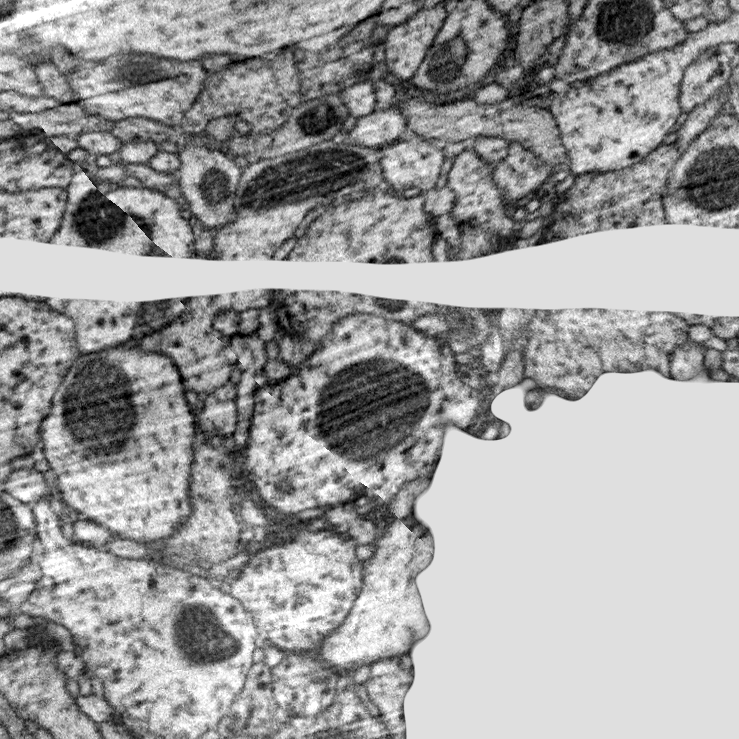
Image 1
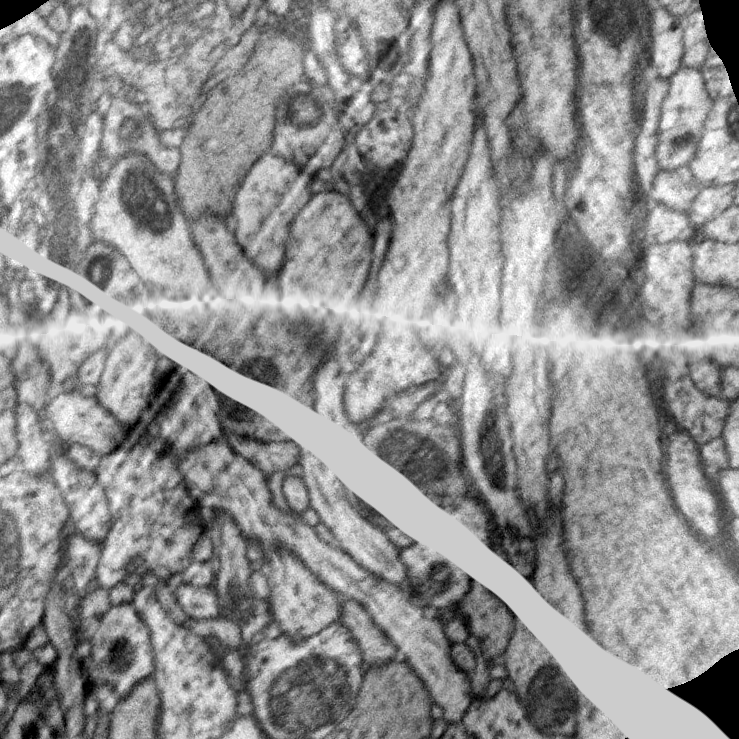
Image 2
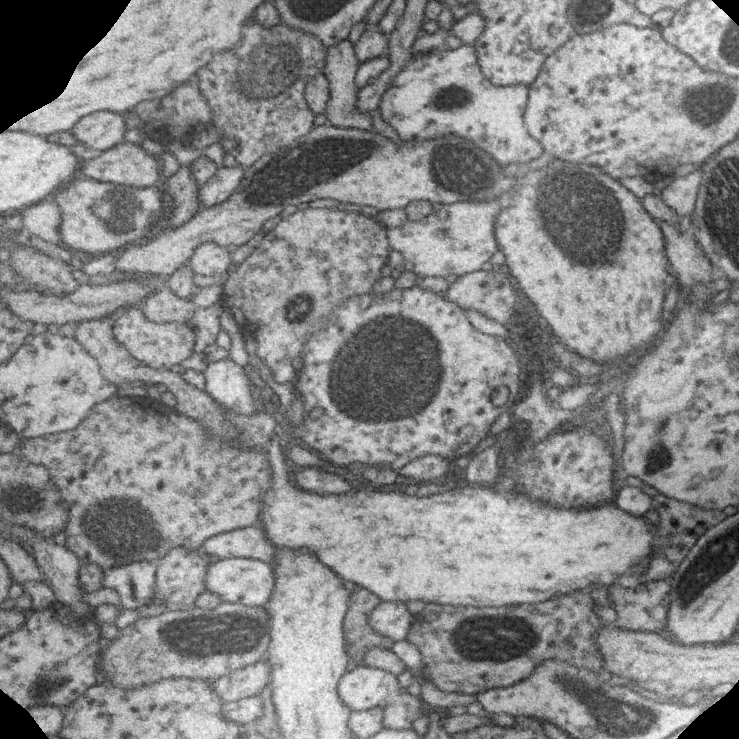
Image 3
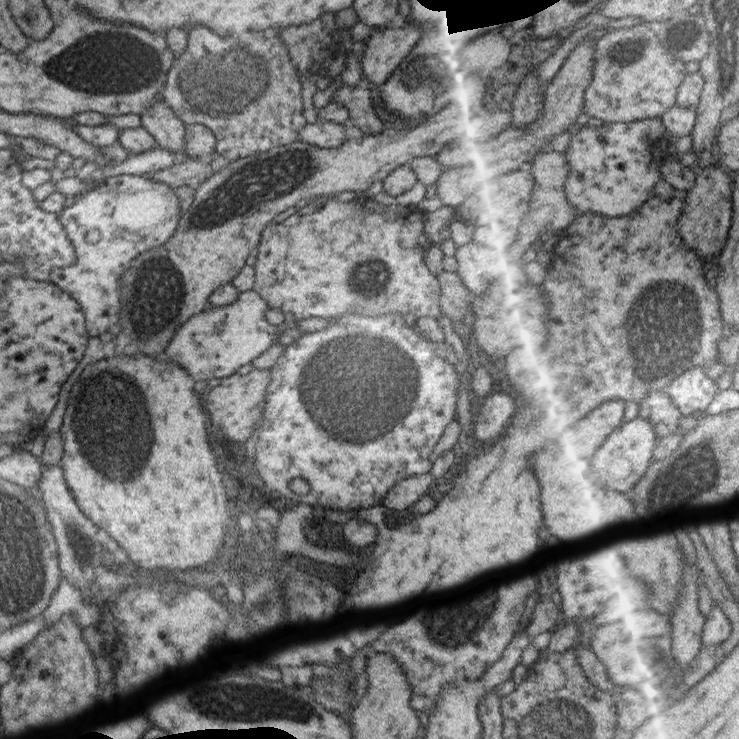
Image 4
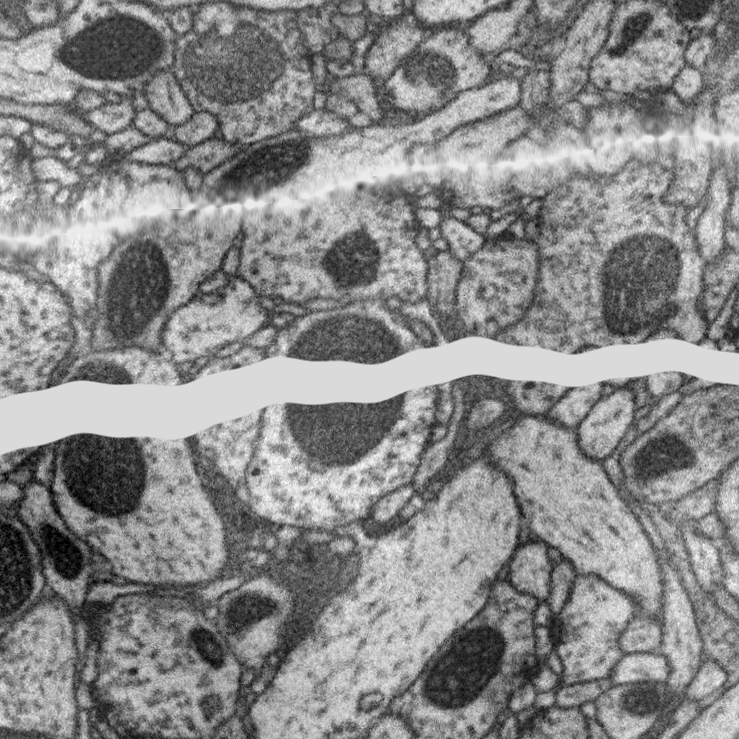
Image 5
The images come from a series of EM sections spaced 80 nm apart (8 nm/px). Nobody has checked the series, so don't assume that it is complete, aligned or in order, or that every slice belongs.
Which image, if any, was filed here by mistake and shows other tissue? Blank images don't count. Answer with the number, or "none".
2

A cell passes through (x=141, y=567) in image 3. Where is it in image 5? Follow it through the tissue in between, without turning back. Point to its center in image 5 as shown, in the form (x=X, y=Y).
(x=661, y=378)

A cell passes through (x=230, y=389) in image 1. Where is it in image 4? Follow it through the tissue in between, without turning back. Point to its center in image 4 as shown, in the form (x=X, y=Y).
(x=235, y=405)

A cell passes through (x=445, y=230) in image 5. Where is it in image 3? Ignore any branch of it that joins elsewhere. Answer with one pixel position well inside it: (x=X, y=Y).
(x=225, y=380)

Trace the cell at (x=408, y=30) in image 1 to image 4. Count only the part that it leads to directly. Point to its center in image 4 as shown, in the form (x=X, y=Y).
(x=384, y=51)

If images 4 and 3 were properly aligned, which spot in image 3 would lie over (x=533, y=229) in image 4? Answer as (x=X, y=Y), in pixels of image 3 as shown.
(x=144, y=374)

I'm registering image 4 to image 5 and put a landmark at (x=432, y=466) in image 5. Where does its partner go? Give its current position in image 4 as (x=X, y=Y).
(x=446, y=466)

